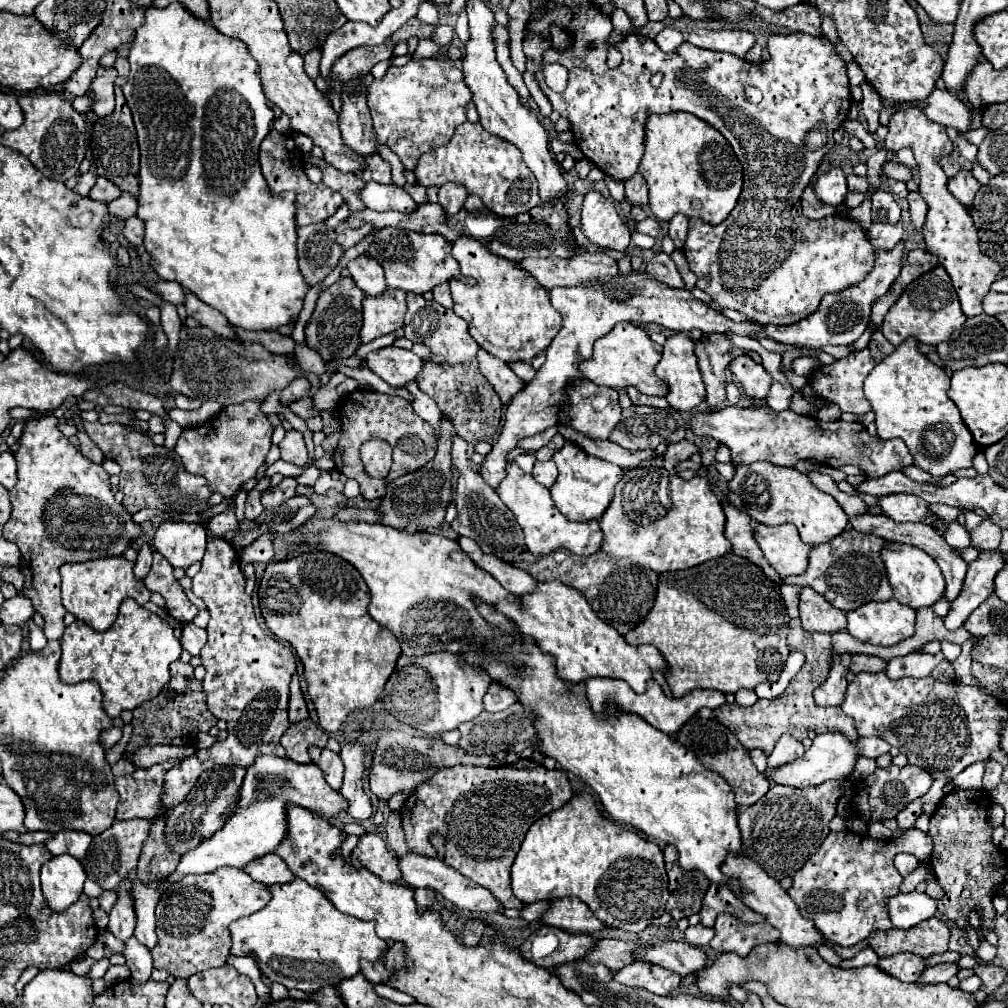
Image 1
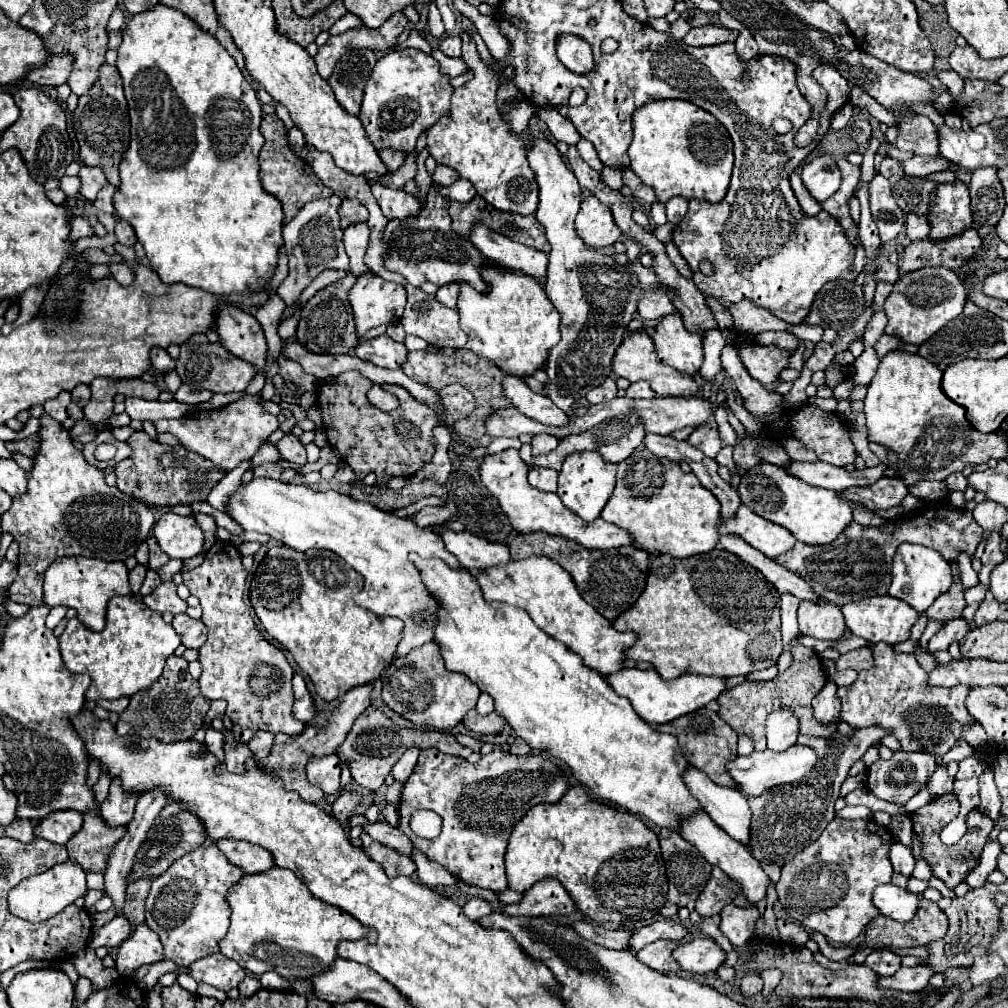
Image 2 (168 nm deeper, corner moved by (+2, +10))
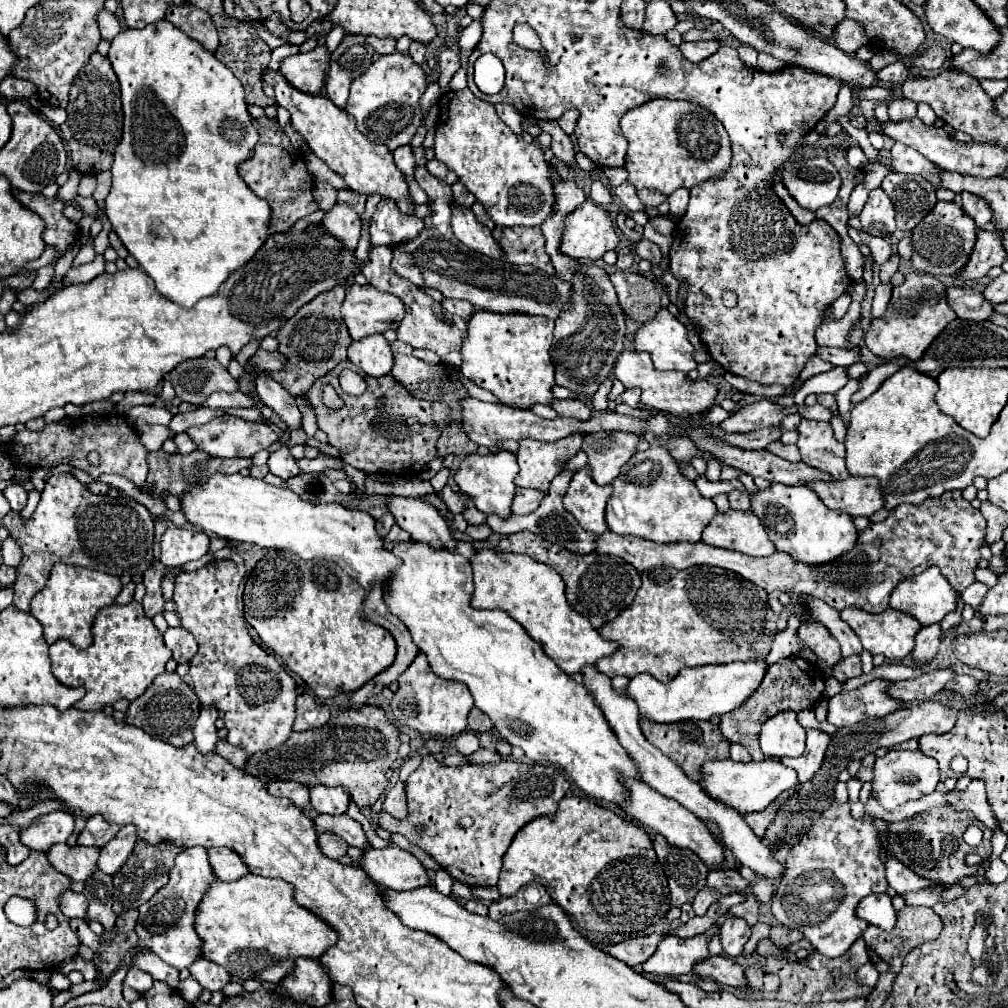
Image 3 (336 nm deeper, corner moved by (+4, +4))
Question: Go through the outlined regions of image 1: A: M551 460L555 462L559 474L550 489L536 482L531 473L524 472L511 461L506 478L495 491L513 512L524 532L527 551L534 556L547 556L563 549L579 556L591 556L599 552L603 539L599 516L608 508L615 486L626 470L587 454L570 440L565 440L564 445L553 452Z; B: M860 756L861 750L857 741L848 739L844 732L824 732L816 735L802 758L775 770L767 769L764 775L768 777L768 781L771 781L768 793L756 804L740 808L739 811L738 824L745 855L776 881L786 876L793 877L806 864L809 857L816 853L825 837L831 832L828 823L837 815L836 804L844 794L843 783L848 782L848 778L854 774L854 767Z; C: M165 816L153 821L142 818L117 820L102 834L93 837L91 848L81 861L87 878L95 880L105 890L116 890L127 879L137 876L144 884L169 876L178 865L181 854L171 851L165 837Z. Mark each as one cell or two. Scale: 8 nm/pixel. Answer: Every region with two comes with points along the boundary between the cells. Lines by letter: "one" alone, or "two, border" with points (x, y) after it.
A: two, border (550, 489), (550, 496), (554, 504), (569, 519), (598, 519)
B: two, border (771, 781), (795, 787), (815, 785), (829, 779), (842, 779), (844, 781)
C: two, border (152, 821), (148, 835), (143, 841), (134, 870), (135, 875)

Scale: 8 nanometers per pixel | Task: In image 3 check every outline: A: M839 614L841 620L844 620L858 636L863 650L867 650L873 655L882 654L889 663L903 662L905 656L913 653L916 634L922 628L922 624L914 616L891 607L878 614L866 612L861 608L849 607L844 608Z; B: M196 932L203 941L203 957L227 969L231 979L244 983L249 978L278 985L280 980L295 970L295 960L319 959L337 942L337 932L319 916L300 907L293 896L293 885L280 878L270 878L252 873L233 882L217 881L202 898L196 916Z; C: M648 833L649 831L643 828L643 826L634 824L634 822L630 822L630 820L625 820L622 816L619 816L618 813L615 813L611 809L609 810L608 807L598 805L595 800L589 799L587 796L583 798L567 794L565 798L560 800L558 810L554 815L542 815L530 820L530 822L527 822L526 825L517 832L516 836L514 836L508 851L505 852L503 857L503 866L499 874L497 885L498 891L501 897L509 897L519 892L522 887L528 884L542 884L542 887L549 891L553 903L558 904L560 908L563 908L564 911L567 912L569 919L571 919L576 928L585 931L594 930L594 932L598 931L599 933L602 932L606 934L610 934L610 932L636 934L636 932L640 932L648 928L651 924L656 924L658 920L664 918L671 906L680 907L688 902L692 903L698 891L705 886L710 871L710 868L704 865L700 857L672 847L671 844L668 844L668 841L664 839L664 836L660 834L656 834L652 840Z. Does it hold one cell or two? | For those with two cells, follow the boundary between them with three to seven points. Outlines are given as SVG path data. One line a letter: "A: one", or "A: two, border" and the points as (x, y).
A: one
B: one
C: two, border (653, 840), (651, 844), (667, 880), (671, 905)

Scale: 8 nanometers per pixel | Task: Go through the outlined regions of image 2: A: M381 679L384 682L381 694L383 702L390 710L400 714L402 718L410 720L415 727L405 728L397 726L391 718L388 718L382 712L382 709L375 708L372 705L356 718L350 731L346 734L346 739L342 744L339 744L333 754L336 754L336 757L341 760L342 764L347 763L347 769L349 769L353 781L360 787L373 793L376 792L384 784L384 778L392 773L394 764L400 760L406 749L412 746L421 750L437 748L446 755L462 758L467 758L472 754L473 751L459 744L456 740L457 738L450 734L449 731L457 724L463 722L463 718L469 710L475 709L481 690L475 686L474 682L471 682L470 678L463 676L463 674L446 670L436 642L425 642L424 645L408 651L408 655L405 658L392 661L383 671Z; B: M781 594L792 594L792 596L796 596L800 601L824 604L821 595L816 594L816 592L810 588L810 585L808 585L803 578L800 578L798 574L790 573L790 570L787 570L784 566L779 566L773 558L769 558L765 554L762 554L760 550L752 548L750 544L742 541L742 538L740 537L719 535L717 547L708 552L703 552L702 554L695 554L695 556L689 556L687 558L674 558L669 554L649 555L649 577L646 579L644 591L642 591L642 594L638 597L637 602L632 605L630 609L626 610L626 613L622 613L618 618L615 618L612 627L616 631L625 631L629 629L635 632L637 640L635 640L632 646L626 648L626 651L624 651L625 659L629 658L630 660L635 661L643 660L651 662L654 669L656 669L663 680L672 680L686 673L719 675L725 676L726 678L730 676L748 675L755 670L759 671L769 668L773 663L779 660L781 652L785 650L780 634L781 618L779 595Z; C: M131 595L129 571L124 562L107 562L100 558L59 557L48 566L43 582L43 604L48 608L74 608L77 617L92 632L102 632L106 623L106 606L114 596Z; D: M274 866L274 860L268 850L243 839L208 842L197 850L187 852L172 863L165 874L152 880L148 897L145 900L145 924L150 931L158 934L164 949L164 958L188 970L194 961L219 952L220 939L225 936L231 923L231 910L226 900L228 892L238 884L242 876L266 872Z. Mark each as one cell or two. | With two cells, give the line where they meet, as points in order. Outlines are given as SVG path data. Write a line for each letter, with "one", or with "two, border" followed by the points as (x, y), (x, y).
A: two, border (415, 727), (432, 728), (448, 731)
B: two, border (716, 548), (726, 549), (751, 565), (779, 594)
C: one
D: two, border (217, 843), (219, 851), (244, 875)

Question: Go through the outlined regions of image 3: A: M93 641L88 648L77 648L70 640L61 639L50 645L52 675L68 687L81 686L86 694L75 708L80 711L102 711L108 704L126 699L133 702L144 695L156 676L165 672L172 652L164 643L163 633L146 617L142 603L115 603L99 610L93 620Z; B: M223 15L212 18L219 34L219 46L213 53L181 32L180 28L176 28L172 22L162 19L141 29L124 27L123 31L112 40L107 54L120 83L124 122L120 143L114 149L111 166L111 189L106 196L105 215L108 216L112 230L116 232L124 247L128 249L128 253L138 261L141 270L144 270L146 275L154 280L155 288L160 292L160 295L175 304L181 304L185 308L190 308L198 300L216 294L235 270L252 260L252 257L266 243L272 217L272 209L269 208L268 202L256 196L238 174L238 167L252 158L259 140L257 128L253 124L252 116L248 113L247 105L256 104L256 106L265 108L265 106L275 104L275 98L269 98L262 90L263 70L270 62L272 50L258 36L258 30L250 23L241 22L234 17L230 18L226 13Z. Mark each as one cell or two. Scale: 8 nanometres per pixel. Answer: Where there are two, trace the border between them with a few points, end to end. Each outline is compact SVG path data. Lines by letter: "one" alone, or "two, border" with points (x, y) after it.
A: one
B: two, border (213, 52), (215, 57), (241, 83), (244, 90), (244, 101), (247, 104)

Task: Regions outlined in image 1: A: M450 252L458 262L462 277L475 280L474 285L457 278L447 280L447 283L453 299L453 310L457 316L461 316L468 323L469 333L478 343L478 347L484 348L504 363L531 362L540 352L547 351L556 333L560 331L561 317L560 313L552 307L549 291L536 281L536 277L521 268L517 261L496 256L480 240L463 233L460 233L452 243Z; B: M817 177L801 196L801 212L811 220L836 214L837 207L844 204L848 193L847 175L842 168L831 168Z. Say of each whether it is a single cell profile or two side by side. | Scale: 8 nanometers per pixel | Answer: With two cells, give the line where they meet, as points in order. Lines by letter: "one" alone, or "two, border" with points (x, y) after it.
A: one
B: two, border (812, 184), (815, 193), (825, 203), (836, 207)

